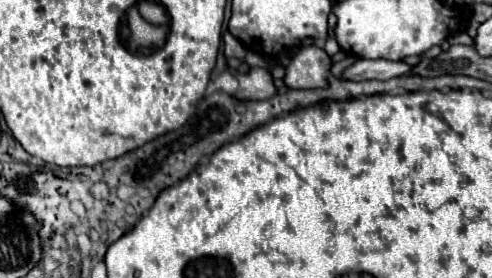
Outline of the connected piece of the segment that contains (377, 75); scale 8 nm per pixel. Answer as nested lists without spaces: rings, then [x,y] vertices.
[[[358,59],[350,65],[340,77],[346,81],[366,81],[366,79],[392,79],[398,75],[406,75],[410,65],[402,61],[388,61],[388,59]]]

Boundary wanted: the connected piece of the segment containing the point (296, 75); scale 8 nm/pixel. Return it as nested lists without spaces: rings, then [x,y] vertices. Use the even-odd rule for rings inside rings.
[[[318,45],[300,49],[288,63],[284,85],[290,89],[316,89],[326,87],[330,57]]]

